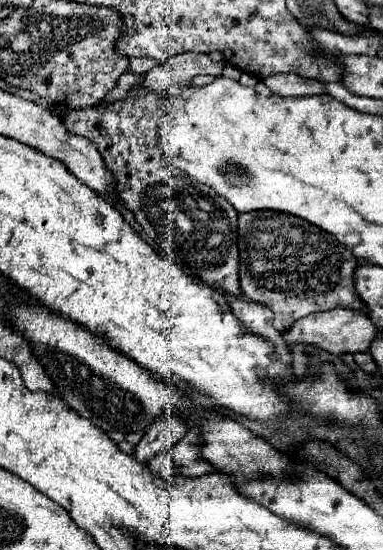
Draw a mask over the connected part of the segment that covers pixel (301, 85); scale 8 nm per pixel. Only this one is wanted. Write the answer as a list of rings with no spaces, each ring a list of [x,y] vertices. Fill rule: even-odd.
[[[281,73],[281,75],[269,75],[261,79],[273,93],[281,97],[303,97],[303,95],[321,95],[325,93],[323,83],[315,79],[305,79],[293,73]]]

